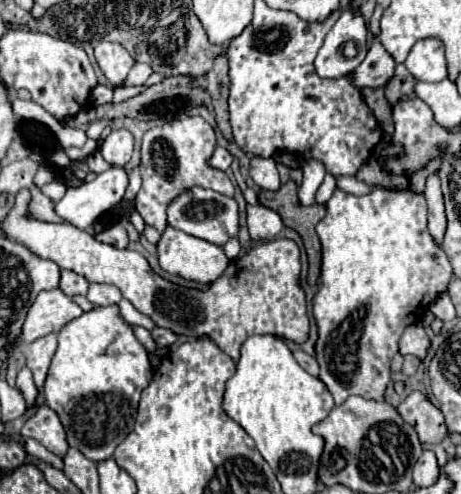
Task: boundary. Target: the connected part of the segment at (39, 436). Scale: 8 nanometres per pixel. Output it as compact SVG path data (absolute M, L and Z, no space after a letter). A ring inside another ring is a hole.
M41 405L37 409L37 413L25 421L21 435L33 437L35 441L39 441L43 447L47 447L51 453L55 453L59 457L63 457L69 447L65 429L63 429L57 413L53 413L53 409L49 409L47 405Z

